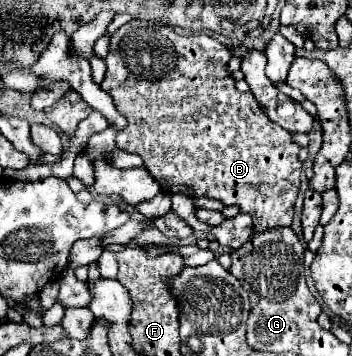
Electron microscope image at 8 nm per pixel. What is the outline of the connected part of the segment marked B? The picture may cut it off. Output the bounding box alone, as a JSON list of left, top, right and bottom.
[101,20,302,230]

